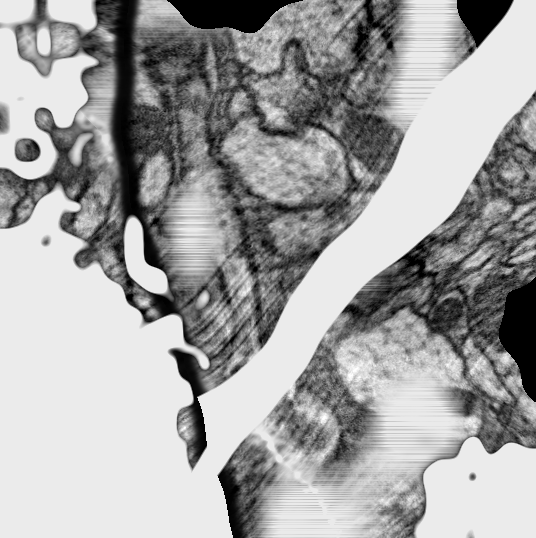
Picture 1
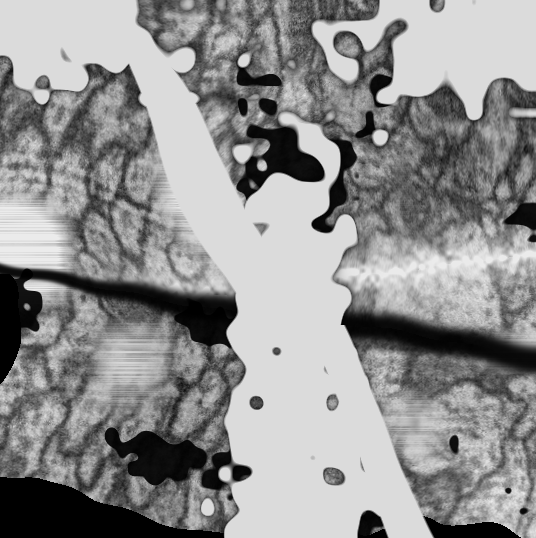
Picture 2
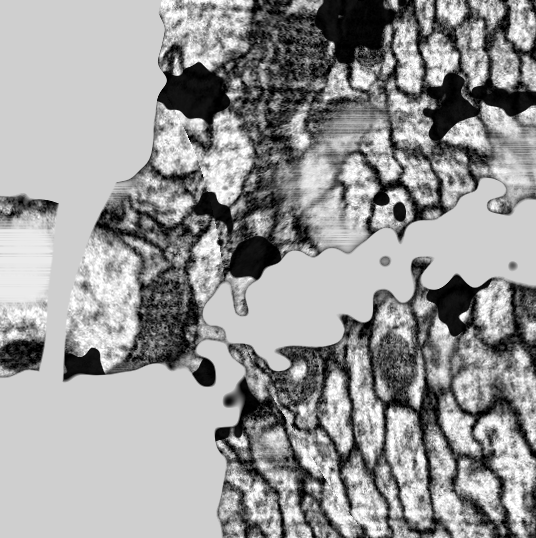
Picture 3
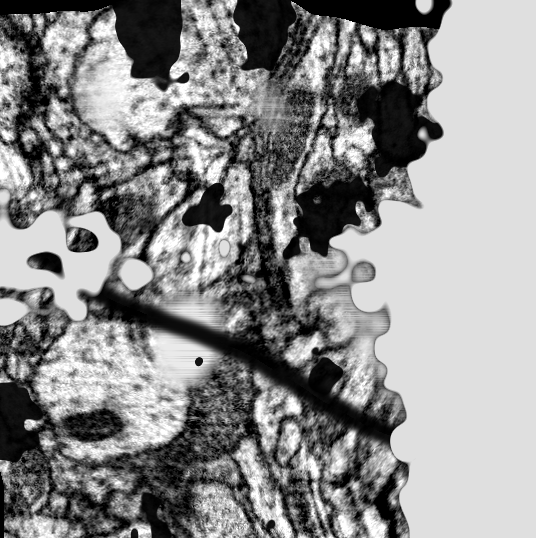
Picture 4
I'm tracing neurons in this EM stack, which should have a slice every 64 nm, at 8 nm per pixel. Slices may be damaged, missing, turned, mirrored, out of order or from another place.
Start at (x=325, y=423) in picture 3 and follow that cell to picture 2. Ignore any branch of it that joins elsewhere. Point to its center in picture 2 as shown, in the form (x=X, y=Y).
(x=191, y=356)

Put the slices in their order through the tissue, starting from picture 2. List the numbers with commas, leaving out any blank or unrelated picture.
2, 4, 3, 1

